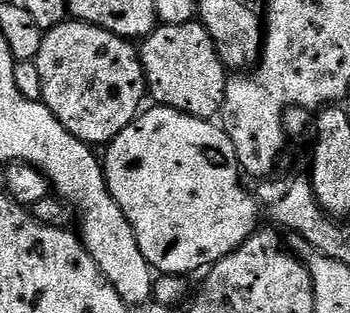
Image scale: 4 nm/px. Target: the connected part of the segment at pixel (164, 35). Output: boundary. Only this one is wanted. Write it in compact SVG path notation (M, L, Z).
M201 22L159 25L141 43L140 53L146 88L157 105L207 120L221 115L228 71Z

